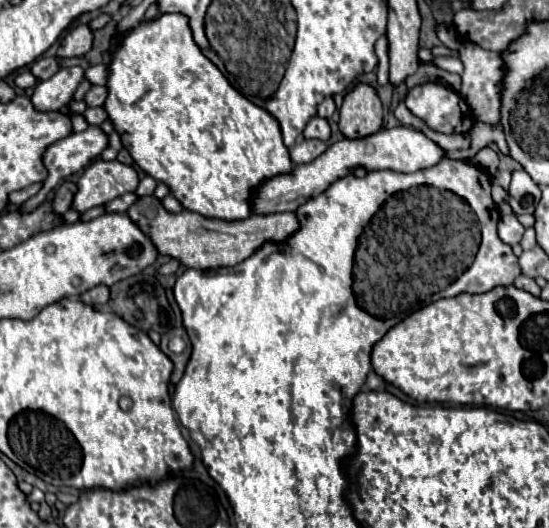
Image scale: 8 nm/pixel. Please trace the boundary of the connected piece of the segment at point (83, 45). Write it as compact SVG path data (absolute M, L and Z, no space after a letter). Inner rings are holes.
M77 24L73 26L67 36L63 38L57 56L59 58L71 58L71 56L83 56L91 50L91 42L93 42L93 32L89 28L89 24Z

